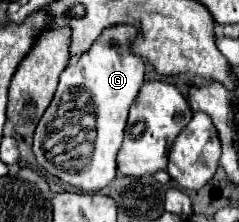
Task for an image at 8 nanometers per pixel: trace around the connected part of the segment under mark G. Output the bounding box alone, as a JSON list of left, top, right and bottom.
[40,24,144,192]

